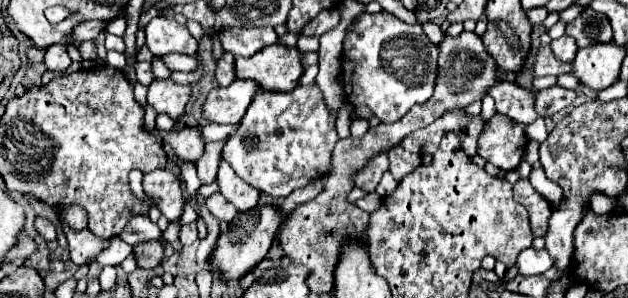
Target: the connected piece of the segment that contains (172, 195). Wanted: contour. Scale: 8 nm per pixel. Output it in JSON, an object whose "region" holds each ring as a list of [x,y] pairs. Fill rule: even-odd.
{"region":[[[159,168],[145,174],[143,192],[155,202],[167,220],[177,220],[183,214],[181,182],[171,170]]]}

